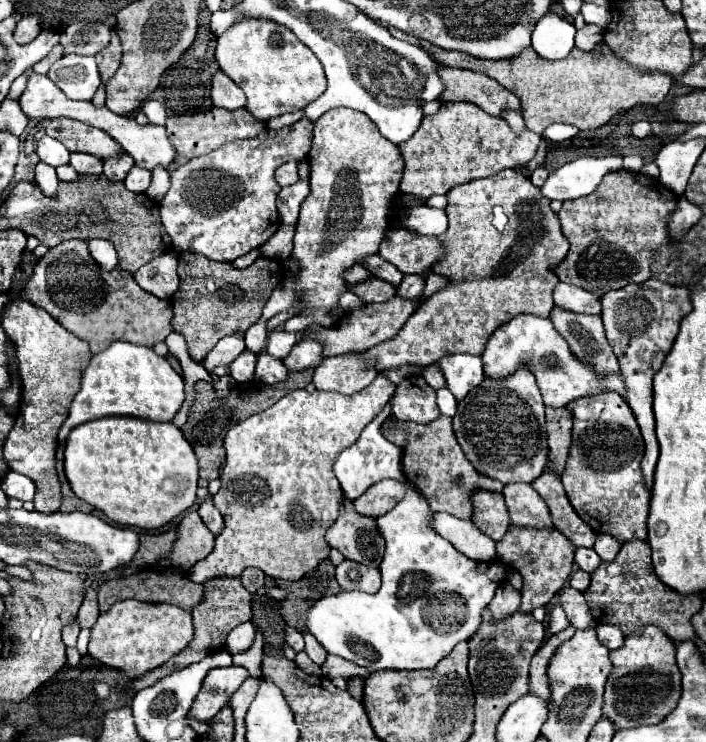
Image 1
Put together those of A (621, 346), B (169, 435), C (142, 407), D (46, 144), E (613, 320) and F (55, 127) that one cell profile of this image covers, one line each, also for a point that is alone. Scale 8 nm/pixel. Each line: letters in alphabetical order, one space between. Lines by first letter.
A E
B
C
D
F

